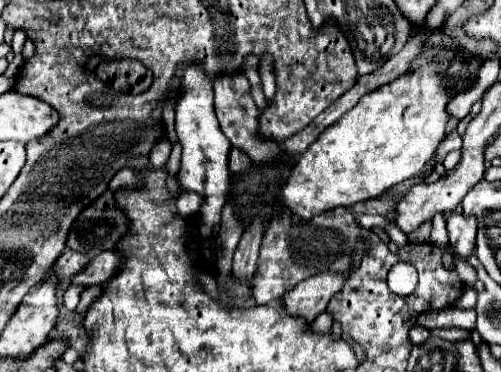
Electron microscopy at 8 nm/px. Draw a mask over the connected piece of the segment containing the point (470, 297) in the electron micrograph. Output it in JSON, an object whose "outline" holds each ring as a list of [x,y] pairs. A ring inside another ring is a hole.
{"outline":[[[474,288],[464,291],[459,299],[450,307],[459,307],[459,309],[474,308],[477,300],[477,291]]]}

